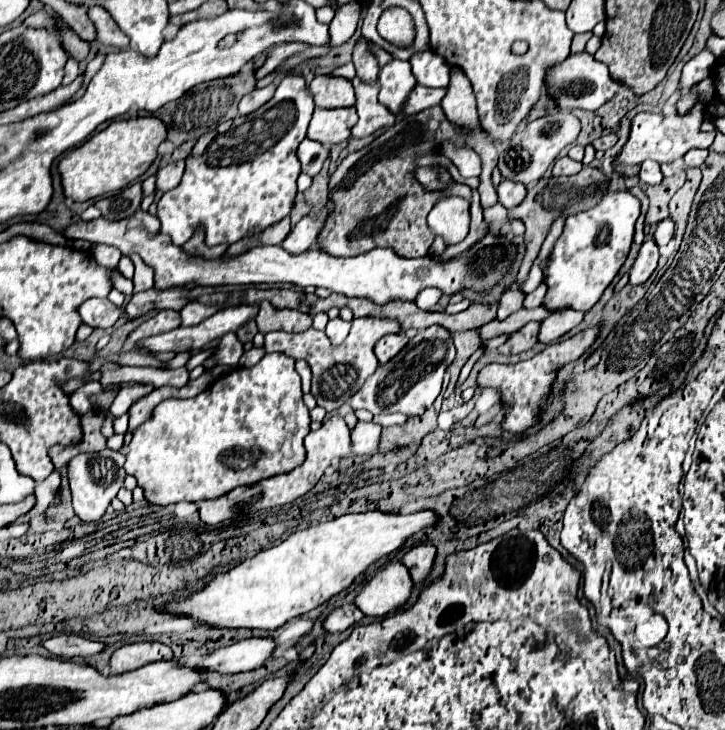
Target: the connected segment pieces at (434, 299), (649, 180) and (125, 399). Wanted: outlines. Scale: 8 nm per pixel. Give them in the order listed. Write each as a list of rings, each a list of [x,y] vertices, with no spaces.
[[[425,288],[423,292],[419,292],[419,296],[415,298],[415,304],[421,308],[421,310],[429,310],[431,306],[435,306],[441,298],[441,292],[439,288]]]
[[[647,160],[641,164],[641,172],[639,172],[639,178],[641,182],[645,184],[659,184],[663,180],[663,174],[659,170],[659,164],[653,162],[653,160]]]
[[[135,384],[135,386],[127,386],[127,388],[123,388],[123,390],[117,394],[113,406],[109,409],[110,412],[115,417],[125,414],[125,412],[131,408],[131,402],[133,402],[133,400],[151,394],[153,388],[155,388],[153,384]]]

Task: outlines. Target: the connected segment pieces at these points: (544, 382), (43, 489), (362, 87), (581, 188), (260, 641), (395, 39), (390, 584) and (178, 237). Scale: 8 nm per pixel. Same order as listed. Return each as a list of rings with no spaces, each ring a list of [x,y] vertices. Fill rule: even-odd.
[[[591,326],[587,332],[581,332],[565,342],[549,344],[543,352],[535,354],[529,360],[521,360],[517,364],[487,364],[477,378],[479,388],[497,388],[497,390],[501,390],[501,400],[505,404],[513,402],[513,410],[505,416],[503,428],[517,432],[517,434],[525,432],[537,420],[537,408],[545,402],[557,370],[561,366],[565,366],[567,362],[577,360],[593,344],[593,340],[597,340],[597,334],[599,334],[599,326]]]
[[[53,471],[45,480],[36,482],[34,491],[36,497],[35,506],[14,523],[29,523],[34,516],[43,513],[53,502],[54,494],[59,489],[60,482],[61,477],[58,471]]]
[[[357,76],[351,82],[355,88],[355,98],[357,98],[355,108],[359,114],[357,124],[351,128],[353,138],[365,138],[379,128],[387,128],[387,126],[395,124],[395,116],[391,116],[391,112],[387,112],[387,108],[383,104],[379,104],[379,100],[377,100],[377,94],[379,94],[377,82],[363,84]]]
[[[585,166],[579,174],[575,176],[551,176],[551,178],[541,178],[533,188],[527,190],[525,200],[513,209],[511,219],[523,220],[525,224],[525,258],[523,258],[523,266],[521,272],[517,274],[517,280],[521,282],[529,268],[533,266],[533,260],[539,254],[539,248],[551,228],[551,222],[559,216],[559,214],[577,214],[581,210],[589,210],[591,206],[595,206],[595,202],[599,198],[603,198],[603,192],[607,190],[607,182],[609,176],[603,174],[601,170],[593,168],[593,166]]]
[[[249,638],[227,648],[213,650],[201,662],[197,662],[199,672],[217,674],[239,674],[259,668],[275,650],[275,640],[271,638]]]
[[[403,8],[385,10],[379,24],[377,24],[377,30],[387,42],[391,42],[391,44],[395,44],[399,48],[409,48],[413,44],[413,40],[415,40],[413,18]]]
[[[395,562],[379,570],[355,596],[353,604],[363,610],[365,616],[383,618],[405,606],[411,594],[411,578],[403,564]]]
[[[289,72],[277,84],[269,116],[237,118],[237,130],[243,134],[233,134],[231,124],[227,132],[213,130],[201,136],[187,158],[181,184],[159,200],[157,218],[173,244],[183,246],[199,226],[205,226],[209,246],[221,242],[233,244],[287,216],[293,208],[295,182],[301,172],[295,152],[305,138],[313,108],[303,74]]]

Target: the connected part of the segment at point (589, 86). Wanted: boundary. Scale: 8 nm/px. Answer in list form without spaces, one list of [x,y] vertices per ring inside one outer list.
[[[581,52],[581,54],[571,54],[565,62],[561,64],[555,64],[551,66],[547,72],[545,72],[545,92],[557,100],[557,106],[559,108],[567,108],[567,110],[573,110],[573,108],[581,108],[581,110],[595,110],[599,108],[601,104],[605,104],[607,100],[613,98],[613,94],[621,88],[621,84],[613,82],[611,76],[609,76],[609,70],[605,64],[597,62],[591,54],[587,52]]]

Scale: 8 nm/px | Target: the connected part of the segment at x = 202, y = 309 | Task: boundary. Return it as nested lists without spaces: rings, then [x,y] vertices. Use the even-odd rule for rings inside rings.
[[[189,302],[183,310],[181,310],[181,318],[183,318],[183,324],[185,326],[193,326],[193,324],[199,324],[203,322],[205,318],[213,316],[215,312],[223,310],[221,306],[207,306],[207,304],[199,304],[199,302]]]

